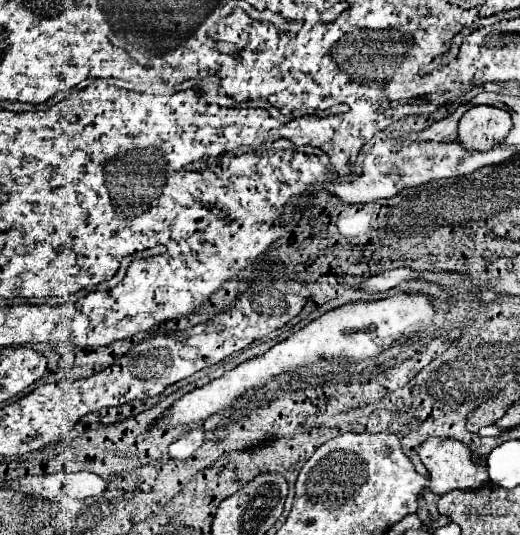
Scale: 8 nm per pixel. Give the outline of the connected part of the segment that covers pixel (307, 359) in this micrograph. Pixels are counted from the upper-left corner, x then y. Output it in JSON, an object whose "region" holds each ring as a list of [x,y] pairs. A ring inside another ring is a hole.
{"region":[[[396,294],[376,302],[356,302],[346,304],[342,308],[330,310],[328,314],[316,318],[288,340],[278,342],[266,354],[256,356],[238,368],[226,372],[224,376],[216,378],[214,382],[192,390],[184,398],[176,400],[172,408],[164,412],[168,426],[178,424],[194,424],[202,422],[208,416],[216,414],[222,408],[228,408],[240,394],[266,384],[272,376],[280,372],[294,372],[300,366],[312,366],[318,358],[340,358],[340,360],[362,360],[400,342],[400,338],[424,330],[430,326],[434,318],[434,308],[424,294]]]}

